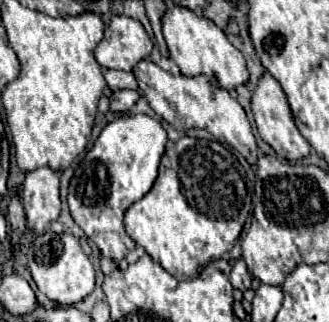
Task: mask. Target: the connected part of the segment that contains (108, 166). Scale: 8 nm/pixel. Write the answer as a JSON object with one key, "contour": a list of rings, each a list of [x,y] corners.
{"contour":[[[145,114],[117,118],[103,128],[71,178],[67,196],[71,216],[85,236],[99,246],[101,254],[113,262],[123,260],[135,248],[135,242],[123,228],[123,216],[133,202],[151,190],[165,144],[167,132],[159,120]]]}

